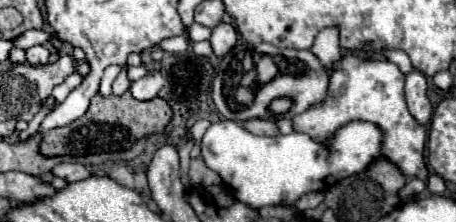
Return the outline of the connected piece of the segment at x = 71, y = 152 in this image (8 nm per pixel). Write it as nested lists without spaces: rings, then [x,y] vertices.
[[[124,92],[122,96],[96,94],[90,102],[88,112],[82,118],[70,122],[68,126],[46,132],[42,136],[38,150],[44,156],[88,156],[102,152],[122,152],[144,136],[162,134],[164,128],[170,124],[170,120],[172,120],[172,108],[166,100],[158,96],[140,102],[134,100],[130,92]]]

